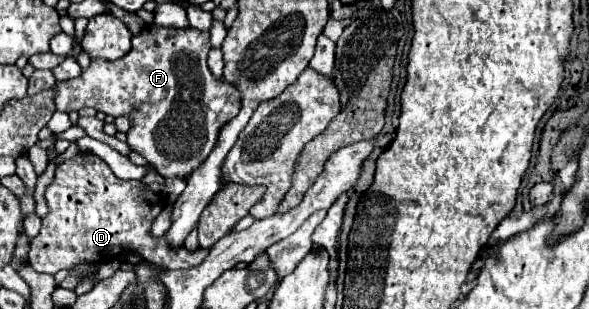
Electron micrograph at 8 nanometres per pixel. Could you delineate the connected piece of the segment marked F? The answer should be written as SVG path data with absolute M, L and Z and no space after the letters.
M149 28L133 36L131 50L113 62L95 60L73 80L53 86L55 106L61 112L95 108L109 116L127 116L131 130L127 144L153 164L161 176L187 178L215 146L219 126L239 112L235 88L215 80L207 68L209 32L195 28Z

